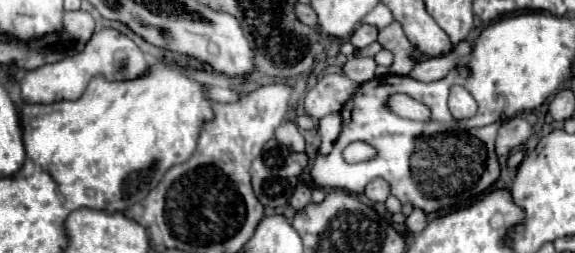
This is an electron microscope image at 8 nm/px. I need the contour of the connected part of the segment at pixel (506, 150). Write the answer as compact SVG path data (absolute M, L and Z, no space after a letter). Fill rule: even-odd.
M513 117L507 123L503 123L499 127L499 135L495 143L497 155L511 155L519 145L523 145L529 139L531 131L533 127L523 117Z

